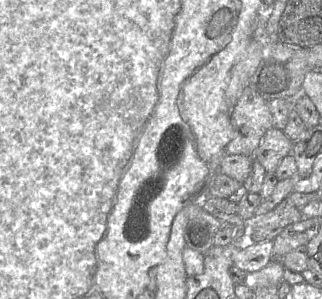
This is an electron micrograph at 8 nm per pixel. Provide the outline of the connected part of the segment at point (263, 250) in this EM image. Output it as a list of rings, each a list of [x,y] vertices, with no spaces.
[[[243,242],[233,255],[233,264],[239,269],[253,274],[272,261],[273,242]]]

